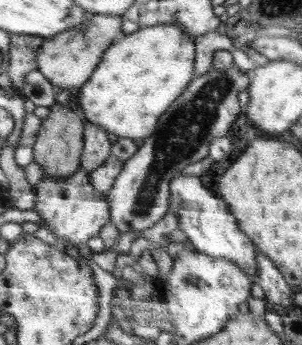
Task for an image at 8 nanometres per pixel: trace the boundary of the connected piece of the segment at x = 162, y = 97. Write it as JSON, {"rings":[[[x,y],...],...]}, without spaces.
{"rings":[[[155,24],[129,35],[122,35],[106,50],[95,76],[80,93],[81,109],[85,118],[94,125],[103,127],[108,134],[131,140],[150,137],[157,128],[157,121],[170,104],[197,77],[195,72],[195,39],[179,24]]]}

